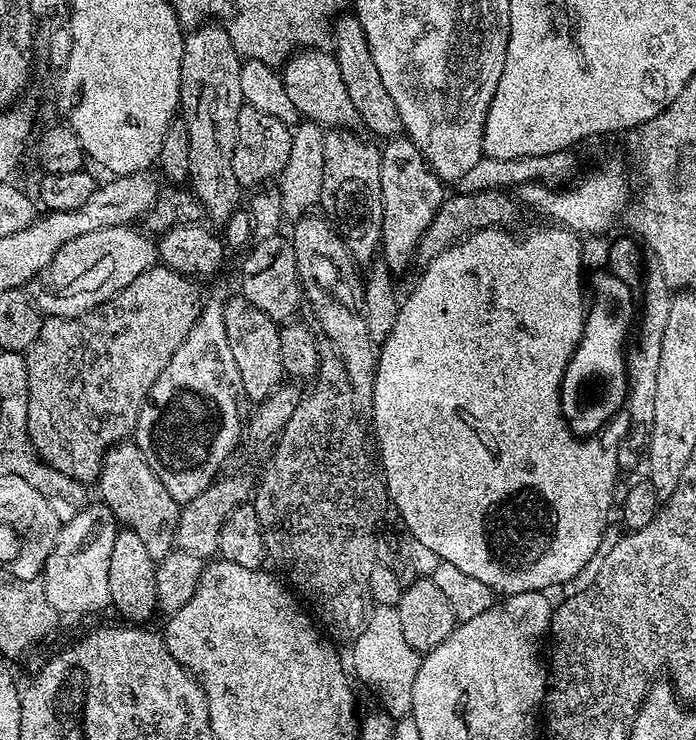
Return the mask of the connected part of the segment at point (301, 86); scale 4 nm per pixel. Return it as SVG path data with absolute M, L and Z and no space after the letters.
M309 48L297 51L288 57L282 68L286 95L294 102L297 113L305 121L334 128L355 129L360 124L358 110L354 110L354 102L350 102L350 94L342 82L342 70L338 70L338 62L331 51L320 48Z

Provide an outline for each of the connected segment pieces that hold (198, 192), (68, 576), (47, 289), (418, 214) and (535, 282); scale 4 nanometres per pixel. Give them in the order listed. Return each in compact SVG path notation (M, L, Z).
M205 22L199 28L193 28L185 35L182 50L182 74L180 75L180 106L184 129L190 134L190 191L200 199L204 207L204 216L212 219L211 223L223 226L241 207L242 189L238 178L234 178L234 142L238 130L238 114L246 107L242 98L242 82L240 81L241 56L234 50L234 42L230 42L230 34L226 34L223 23Z
M103 502L85 503L74 518L63 521L57 542L46 558L42 583L46 602L61 617L88 616L110 604L110 550L118 531L118 521Z
M125 226L122 228L103 228L94 230L90 234L82 234L82 238L74 238L54 254L54 258L40 273L32 280L30 295L32 303L45 317L50 316L77 316L94 310L102 302L114 298L118 290L130 286L138 274L145 272L147 268L153 267L158 260L158 248L155 243L147 240L139 227Z
M407 135L391 137L388 145L380 148L382 170L382 238L380 252L386 266L394 274L410 267L416 244L430 226L431 219L446 197L445 185L432 173L432 167L418 150L418 146Z
M563 226L548 227L552 228L540 228L537 232L530 233L529 236L511 236L510 233L512 232L505 230L503 227L480 229L469 234L459 244L450 246L445 253L439 254L420 272L420 281L417 282L416 289L409 294L408 301L405 299L401 303L398 322L394 322L394 330L390 330L387 339L379 347L376 357L376 381L374 382L370 419L372 419L373 426L376 427L376 444L380 447L378 464L382 469L382 479L385 488L388 489L388 499L391 507L400 511L400 516L404 519L405 526L408 527L404 527L407 535L417 545L420 544L426 546L429 550L434 550L440 561L445 560L450 562L450 566L460 567L466 574L470 574L473 578L479 578L481 582L486 582L486 586L490 586L493 592L504 596L513 596L523 592L544 592L549 590L548 588L554 587L555 584L564 584L567 580L574 579L588 563L590 563L589 565L593 563L594 557L601 551L600 539L603 538L604 527L608 524L608 511L611 508L613 511L614 508L613 490L618 481L618 469L613 449L611 447L609 449L603 448L598 442L599 439L596 438L577 438L568 428L568 423L561 412L560 381L563 378L564 368L567 366L572 352L579 346L580 338L584 335L586 288L583 283L580 285L580 272L582 273L582 265L580 263L581 237L577 233L568 231Z

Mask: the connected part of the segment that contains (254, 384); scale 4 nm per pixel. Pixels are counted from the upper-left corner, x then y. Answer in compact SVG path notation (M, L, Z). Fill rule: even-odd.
M239 294L233 296L233 300L229 299L224 306L224 317L226 318L226 338L230 338L230 351L234 353L234 362L236 363L238 374L240 375L238 384L242 389L243 395L245 392L245 394L248 395L250 399L252 399L252 402L259 402L264 400L268 395L271 394L271 392L275 391L275 389L278 388L285 379L284 367L280 361L280 328L278 327L277 321L270 319L270 317L266 314L262 314L262 310L258 310L258 306L254 306L252 303L250 303L246 297Z

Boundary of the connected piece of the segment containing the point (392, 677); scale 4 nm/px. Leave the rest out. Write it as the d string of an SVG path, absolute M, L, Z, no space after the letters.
M373 607L366 622L366 630L362 630L362 634L351 641L350 648L350 668L355 679L360 679L380 699L379 707L389 716L407 717L412 710L414 678L418 678L422 656L414 650L414 646L410 646L410 642L406 642L406 634L402 634L402 622L398 622L396 609Z

